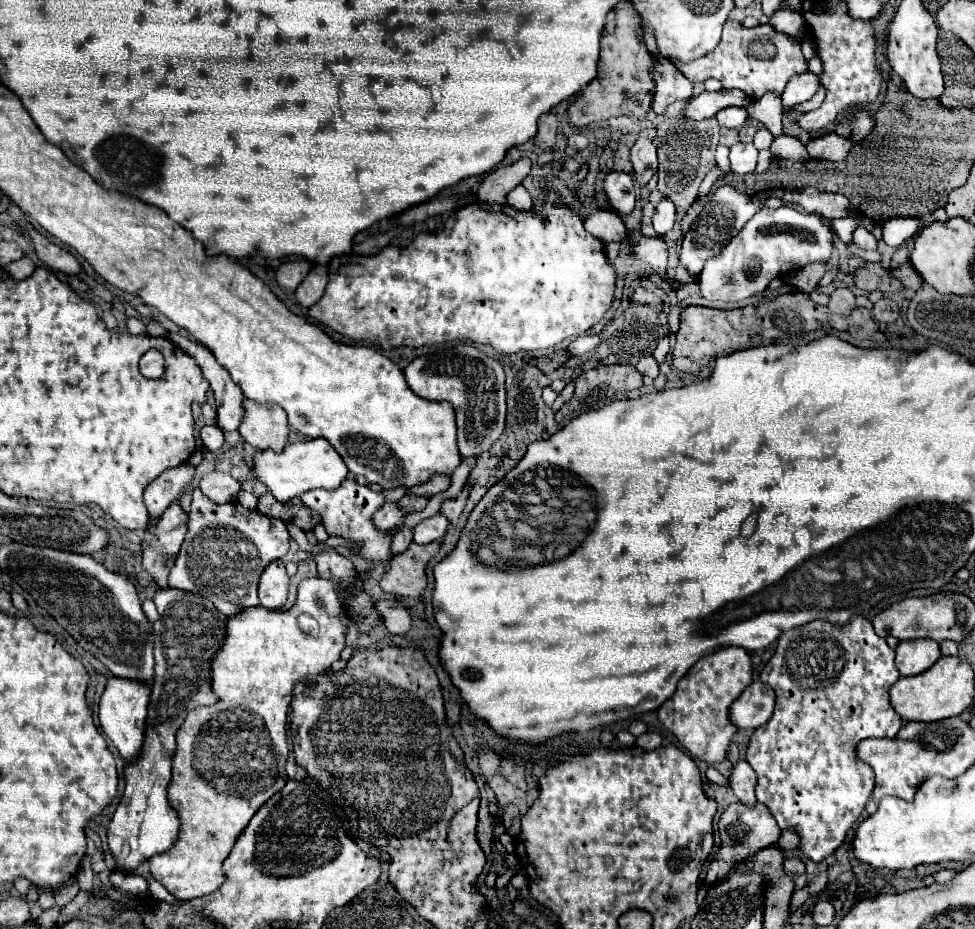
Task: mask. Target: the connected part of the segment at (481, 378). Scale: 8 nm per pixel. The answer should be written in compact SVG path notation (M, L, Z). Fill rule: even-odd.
M459 344L435 354L419 356L403 370L409 388L429 402L449 402L457 414L457 446L463 458L481 456L499 440L505 426L505 374L503 366L477 350Z

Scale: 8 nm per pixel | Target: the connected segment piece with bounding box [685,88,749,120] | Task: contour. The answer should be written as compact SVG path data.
M719 90L719 92L703 92L697 98L689 100L685 114L691 120L713 118L719 110L727 106L747 106L749 98L741 90Z

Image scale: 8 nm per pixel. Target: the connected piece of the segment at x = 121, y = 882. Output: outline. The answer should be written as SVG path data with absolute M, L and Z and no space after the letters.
M111 872L111 884L121 890L121 892L129 892L129 894L135 894L135 896L145 896L149 894L149 884L143 876L137 876L137 874L119 874L119 872Z

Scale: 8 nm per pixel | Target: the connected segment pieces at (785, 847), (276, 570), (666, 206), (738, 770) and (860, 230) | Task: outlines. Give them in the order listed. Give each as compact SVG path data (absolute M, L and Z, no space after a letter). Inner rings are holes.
M785 830L777 842L777 850L783 854L783 856L791 856L793 850L795 850L795 844L797 844L797 834L795 832L789 832Z
M273 560L269 568L261 574L259 582L259 600L261 606L269 610L279 610L287 600L287 588L289 588L289 576L285 572L283 560Z
M661 200L653 214L653 228L659 234L669 234L675 224L675 206L669 200Z
M739 760L733 768L731 768L731 776L729 776L729 786L733 788L735 796L743 802L743 804L755 804L755 784L757 784L757 776L753 772L753 768L745 762Z
M857 226L857 228L853 230L853 242L855 242L857 246L861 246L863 250L875 250L875 248L877 248L875 236L873 236L867 228L863 228L863 226Z

